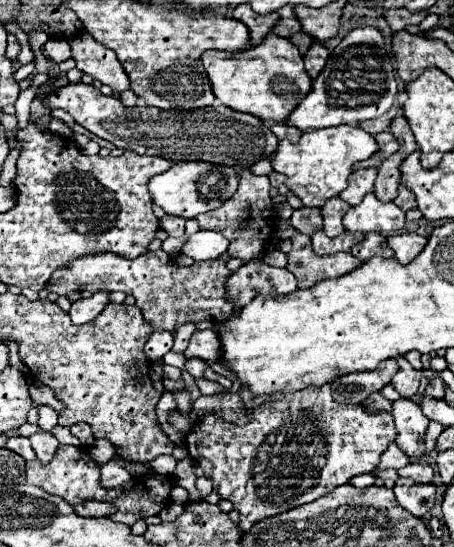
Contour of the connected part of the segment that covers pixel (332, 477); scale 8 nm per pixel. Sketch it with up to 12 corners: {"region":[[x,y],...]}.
{"region":[[307,387],[185,435],[239,529],[371,473],[393,415]]}

